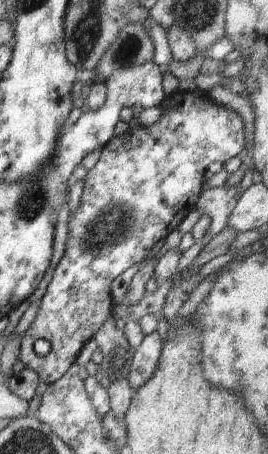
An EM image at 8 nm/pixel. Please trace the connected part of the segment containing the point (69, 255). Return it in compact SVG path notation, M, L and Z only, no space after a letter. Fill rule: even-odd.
M199 88L196 91L176 91L170 95L165 95L165 99L159 104L163 113L159 119L153 124L148 126L141 126L140 123L130 125L129 129L119 136L113 136L112 140L105 147L102 147L100 158L95 166L87 170L86 177L84 178L85 185L79 200L79 205L73 213L69 214L68 218L68 238L66 239L64 254L56 266L52 280L47 286L44 296L41 298L41 304L35 319L31 322L28 329L21 338L20 350L18 351L18 360L24 364L26 369L33 370L39 377L40 383L52 384L59 378L62 378L66 371L75 363L80 349L100 330L100 327L112 315L112 308L114 307L113 299L110 293L110 284L114 278L118 278L124 270L128 270L130 266L138 264L147 258L148 253L152 250L152 246L162 238L166 238L174 229L178 229L179 224L188 216L189 212L195 210L200 193L203 191L205 182L204 173L206 167L210 162L225 163L232 157L238 156L245 148L244 136L244 122L239 113L233 109L228 109L224 105L216 103L205 91ZM36 340L48 340L51 344L51 350L45 357L40 357L33 351L33 344Z

